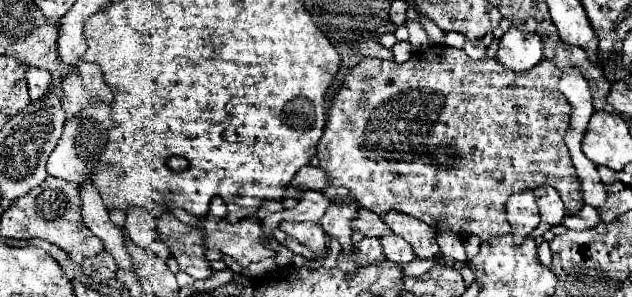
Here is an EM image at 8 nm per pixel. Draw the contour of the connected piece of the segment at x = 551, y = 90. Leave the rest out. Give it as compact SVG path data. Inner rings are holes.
M434 45L428 51L414 53L412 59L398 65L396 61L382 61L382 59L364 59L352 73L346 75L342 89L336 93L336 97L330 101L328 107L328 121L322 139L318 141L318 167L324 169L328 175L328 183L334 187L346 187L352 197L366 209L382 215L386 209L402 209L402 213L410 213L430 225L436 231L452 231L458 235L478 235L482 241L488 241L492 237L500 237L510 233L510 223L506 219L506 199L512 193L520 193L520 189L536 189L538 185L552 185L570 213L578 213L582 209L582 191L580 181L576 179L576 169L572 167L570 153L564 145L564 133L570 125L570 103L566 97L558 91L558 79L562 71L556 65L550 65L550 61L540 61L534 69L526 73L514 73L510 69L502 69L498 61L494 59L470 59L464 49Z

